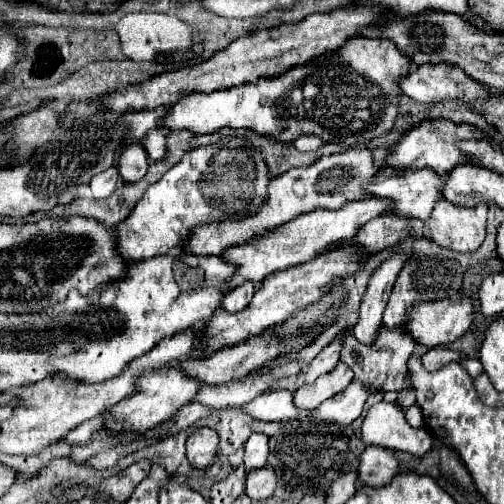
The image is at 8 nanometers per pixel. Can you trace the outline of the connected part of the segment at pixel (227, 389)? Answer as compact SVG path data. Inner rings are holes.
M288 361L280 367L270 369L268 373L262 373L260 377L256 377L254 381L246 381L246 383L226 383L226 385L206 385L202 383L200 391L196 393L192 403L202 403L208 407L236 407L242 403L248 403L250 399L254 399L256 395L268 391L276 381L290 377L290 375L298 375L302 373L302 361Z

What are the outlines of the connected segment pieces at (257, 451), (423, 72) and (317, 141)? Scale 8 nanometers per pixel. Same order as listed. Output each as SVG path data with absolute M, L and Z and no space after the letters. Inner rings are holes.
M252 433L246 441L246 453L244 453L244 467L250 469L260 469L266 467L268 459L268 437L264 433Z
M444 61L442 63L428 63L428 65L420 65L416 71L412 71L410 75L404 75L400 77L398 81L398 87L414 101L418 103L444 103L444 101L462 101L466 103L468 107L472 107L474 101L478 99L486 99L488 93L486 93L486 85L470 79L462 69L454 67L454 65L446 65Z
M300 135L300 137L294 141L294 145L296 145L300 151L314 151L314 149L322 147L324 141L322 141L320 137L316 137L316 135Z

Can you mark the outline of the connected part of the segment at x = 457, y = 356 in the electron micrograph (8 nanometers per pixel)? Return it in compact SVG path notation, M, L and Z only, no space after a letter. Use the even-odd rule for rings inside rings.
M432 347L432 349L428 349L428 353L422 355L422 363L430 371L436 371L438 367L444 367L446 363L464 361L464 359L468 359L466 353L454 351L454 349L448 349L448 347Z

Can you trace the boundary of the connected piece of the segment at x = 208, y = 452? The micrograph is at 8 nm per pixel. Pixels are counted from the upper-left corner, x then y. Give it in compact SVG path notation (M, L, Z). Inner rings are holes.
M200 427L188 435L188 461L194 469L208 469L216 463L218 433L210 427Z

